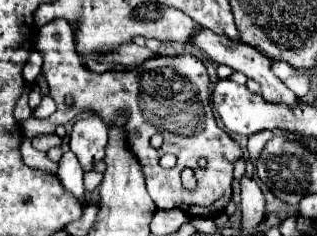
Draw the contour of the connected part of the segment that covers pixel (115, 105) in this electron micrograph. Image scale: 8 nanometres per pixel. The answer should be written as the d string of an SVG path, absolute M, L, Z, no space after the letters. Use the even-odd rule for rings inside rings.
M53 19L39 29L35 45L43 55L43 71L51 97L57 103L57 111L47 119L29 117L23 123L23 133L29 139L41 133L55 133L57 125L65 125L85 111L93 111L109 127L117 121L119 115L125 115L127 121L123 125L123 133L127 135L127 145L137 157L145 173L147 191L159 209L183 207L183 211L195 217L215 217L225 211L227 203L231 201L233 165L243 157L243 151L239 143L235 143L223 129L219 129L211 113L209 75L203 61L193 57L191 63L177 61L177 65L165 65L165 61L157 57L123 71L91 73L81 65L79 55L73 49L73 41L73 29L65 19ZM65 95L73 95L73 107L65 105ZM155 133L163 137L161 149L153 149L149 145L149 137ZM165 153L177 155L177 167L163 169L159 165L159 159ZM199 157L209 161L207 169L199 169ZM187 167L199 175L195 193L185 191L181 183L181 171Z

